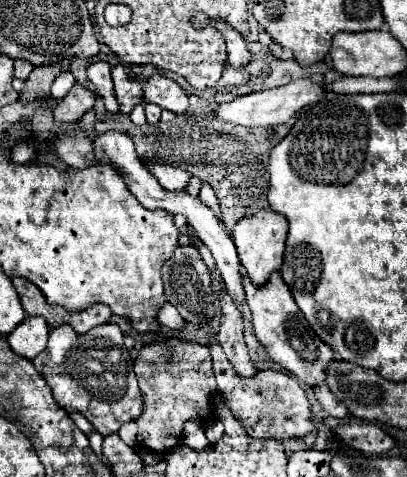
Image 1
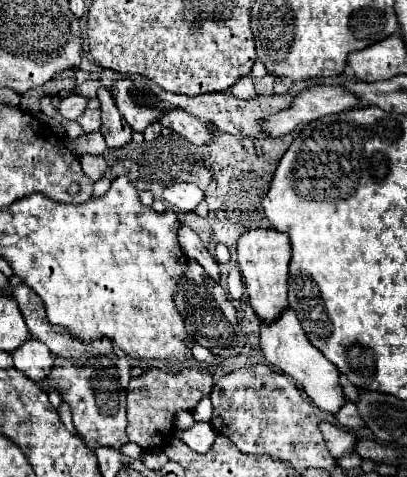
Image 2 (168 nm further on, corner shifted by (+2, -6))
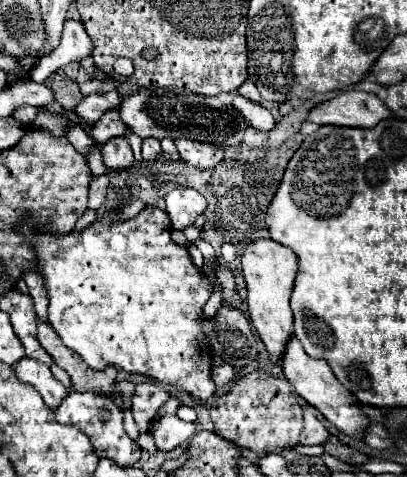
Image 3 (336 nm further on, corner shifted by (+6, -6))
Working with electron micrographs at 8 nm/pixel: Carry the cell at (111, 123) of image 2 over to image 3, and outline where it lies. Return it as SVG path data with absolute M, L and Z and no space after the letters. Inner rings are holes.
M117 136L117 138L111 138L109 142L105 142L101 146L101 152L103 152L103 162L107 168L121 170L121 168L129 168L133 164L131 146L129 146L127 138L123 138L123 136Z

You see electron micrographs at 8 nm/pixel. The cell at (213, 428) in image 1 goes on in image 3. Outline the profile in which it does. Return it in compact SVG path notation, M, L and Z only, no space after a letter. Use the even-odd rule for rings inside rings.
M161 416L153 422L153 438L159 450L173 450L185 440L193 438L197 432L197 422L185 422L177 416Z

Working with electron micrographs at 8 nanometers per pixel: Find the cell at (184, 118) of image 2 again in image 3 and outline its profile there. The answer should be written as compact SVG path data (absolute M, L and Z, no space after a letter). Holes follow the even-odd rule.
M177 138L175 146L179 150L179 156L185 162L197 166L197 168L209 170L209 168L215 168L223 160L223 148L207 144L207 142L195 142L195 140L189 140L189 138Z

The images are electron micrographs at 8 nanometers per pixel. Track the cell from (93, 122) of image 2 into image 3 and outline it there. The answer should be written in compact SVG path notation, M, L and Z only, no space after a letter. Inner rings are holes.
M107 110L91 128L89 128L89 136L95 140L95 142L107 142L109 138L113 136L123 136L127 134L125 130L125 124L121 122L117 110Z

